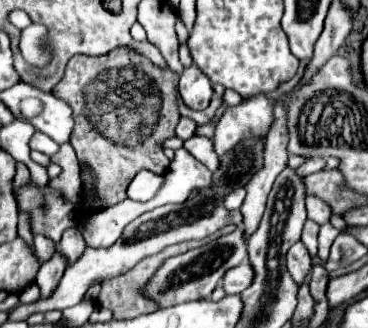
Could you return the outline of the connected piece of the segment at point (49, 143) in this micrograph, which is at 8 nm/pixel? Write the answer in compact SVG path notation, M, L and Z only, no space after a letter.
M34 131L32 139L30 139L30 149L42 151L42 153L46 153L46 155L54 155L54 153L58 151L58 145L56 145L50 137L42 135L40 131Z

